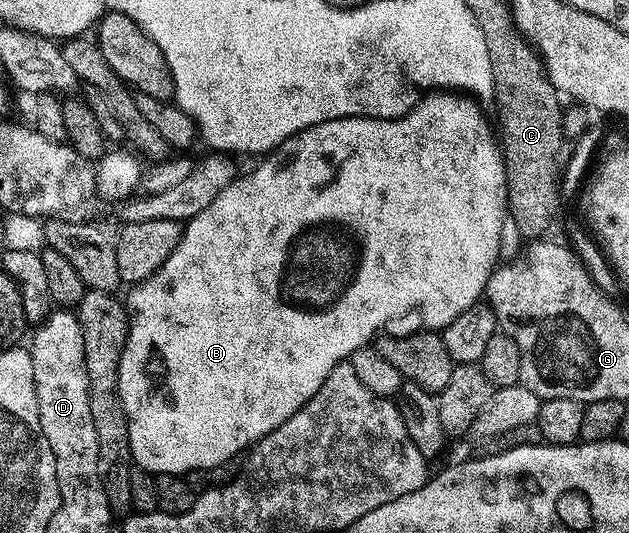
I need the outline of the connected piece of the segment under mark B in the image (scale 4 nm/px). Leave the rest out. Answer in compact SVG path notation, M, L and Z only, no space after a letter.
M442 97L423 98L407 115L402 116L400 119L387 120L369 119L368 117L344 117L343 119L324 121L320 125L312 125L308 129L296 133L291 139L284 140L282 144L269 152L268 157L263 158L259 163L262 164L255 171L250 171L247 175L239 174L224 189L220 189L220 193L216 193L216 201L212 201L212 205L208 205L208 209L204 209L196 218L189 220L185 224L182 239L176 245L176 249L172 249L168 261L164 261L164 265L160 265L160 269L156 269L156 273L152 273L142 283L133 284L129 288L130 296L125 296L124 306L128 312L128 330L126 333L126 343L122 346L120 365L118 366L118 395L122 399L124 413L128 421L130 459L133 462L138 462L135 464L141 470L149 471L153 476L185 476L187 471L212 469L224 461L241 456L243 452L260 442L268 433L272 433L272 429L284 425L284 421L288 421L288 417L292 417L292 413L296 413L304 404L312 401L316 389L320 389L320 385L324 385L328 373L332 373L332 369L336 369L336 365L347 362L352 353L356 353L362 347L367 346L383 328L387 335L412 335L415 331L441 332L443 327L446 327L452 321L456 321L456 317L460 317L460 313L464 313L464 309L468 309L473 303L477 303L483 298L486 282L490 280L490 274L492 274L496 264L499 262L499 227L502 224L506 207L506 164L500 156L497 146L495 144L493 146L490 143L490 139L486 133L486 127L481 123L477 113L468 104L462 103L458 99L444 99Z

